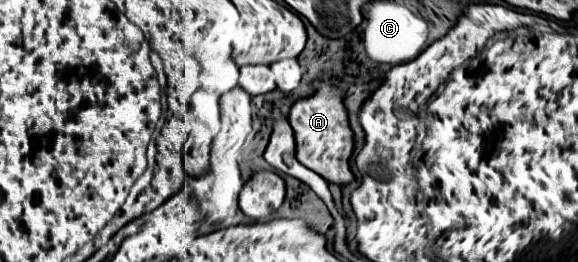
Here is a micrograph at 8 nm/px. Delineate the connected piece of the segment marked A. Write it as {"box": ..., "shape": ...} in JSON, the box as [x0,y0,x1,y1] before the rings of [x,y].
{"box":[290,80,354,186],"shape":[[[314,80],[310,84],[314,94],[308,98],[300,98],[290,108],[290,126],[296,138],[296,158],[324,180],[346,186],[354,182],[354,174],[350,170],[350,156],[354,152],[354,132],[348,122],[348,112],[344,110],[342,90],[332,86],[328,80]]]}

